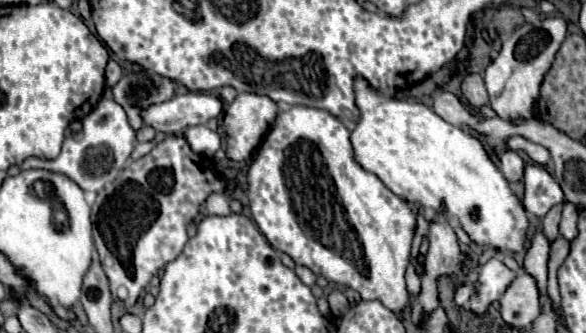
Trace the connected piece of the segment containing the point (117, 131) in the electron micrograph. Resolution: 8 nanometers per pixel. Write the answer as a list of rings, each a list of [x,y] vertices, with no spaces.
[[[101,99],[99,105],[83,119],[83,129],[73,137],[63,141],[63,149],[55,159],[29,157],[23,161],[21,169],[49,169],[71,177],[83,191],[101,191],[107,183],[115,181],[131,151],[135,147],[135,131],[131,129],[127,115],[113,99]]]

